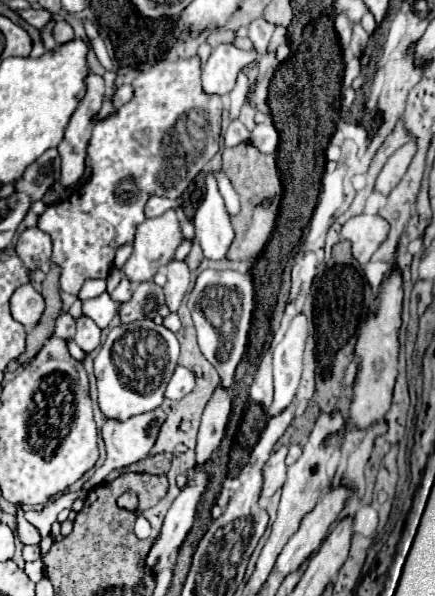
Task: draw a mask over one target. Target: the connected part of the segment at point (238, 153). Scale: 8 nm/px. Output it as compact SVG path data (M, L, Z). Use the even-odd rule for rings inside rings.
M243 142L235 148L223 150L223 170L229 176L235 192L241 198L241 212L231 216L231 224L235 228L235 238L227 252L227 258L229 260L247 260L251 256L259 256L271 236L271 230L273 230L275 218L277 218L277 210L279 210L279 202L281 202L281 180L277 174L275 156L263 154L253 144Z

